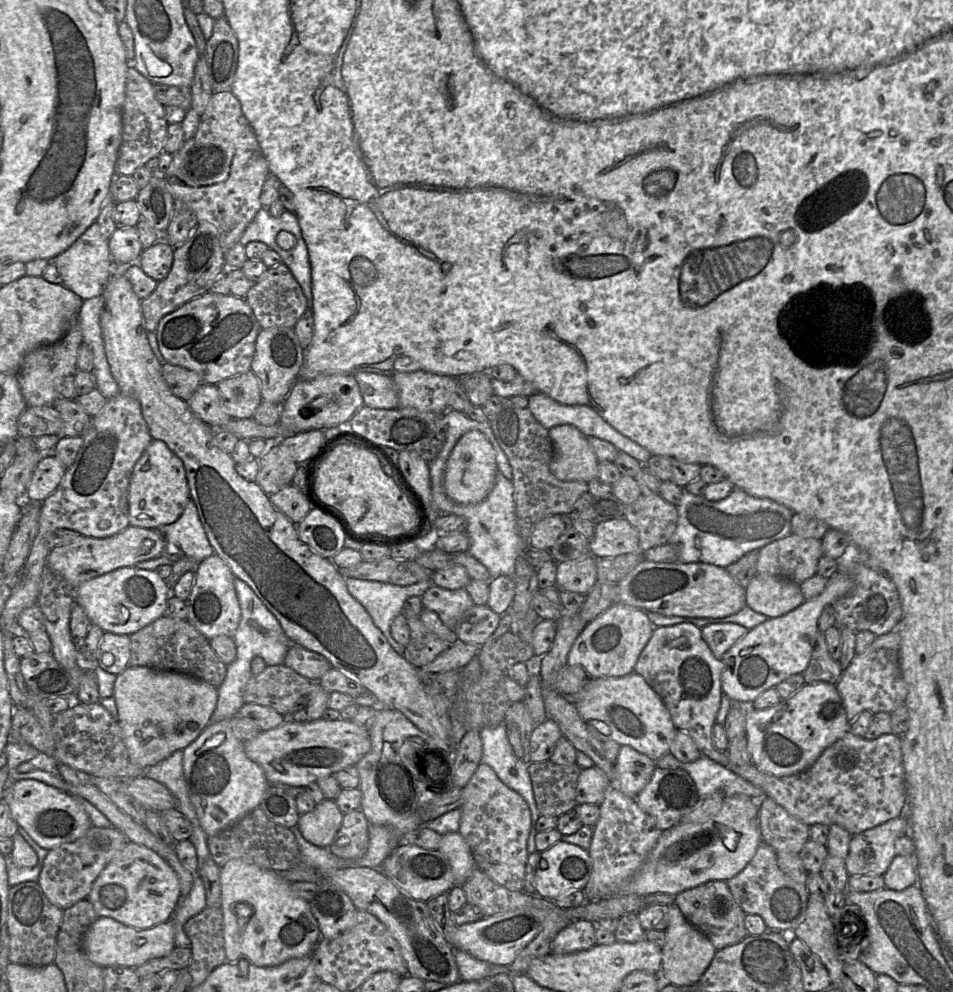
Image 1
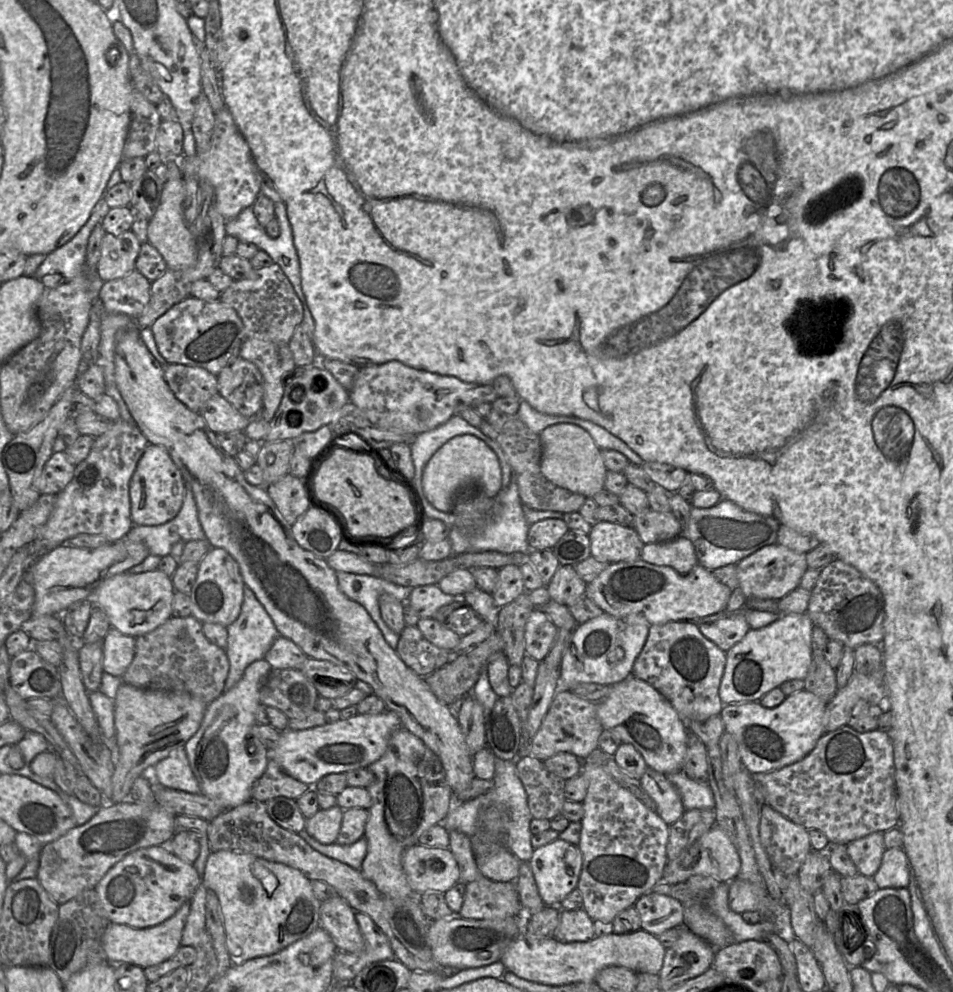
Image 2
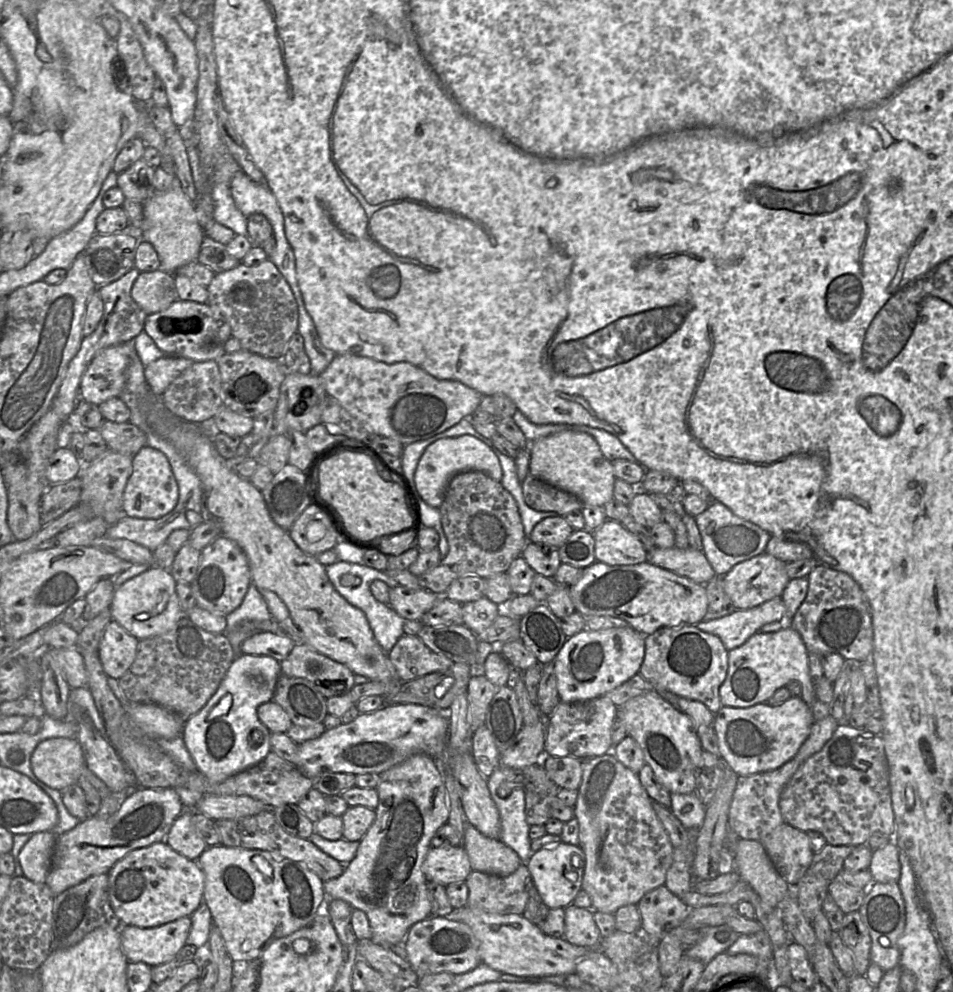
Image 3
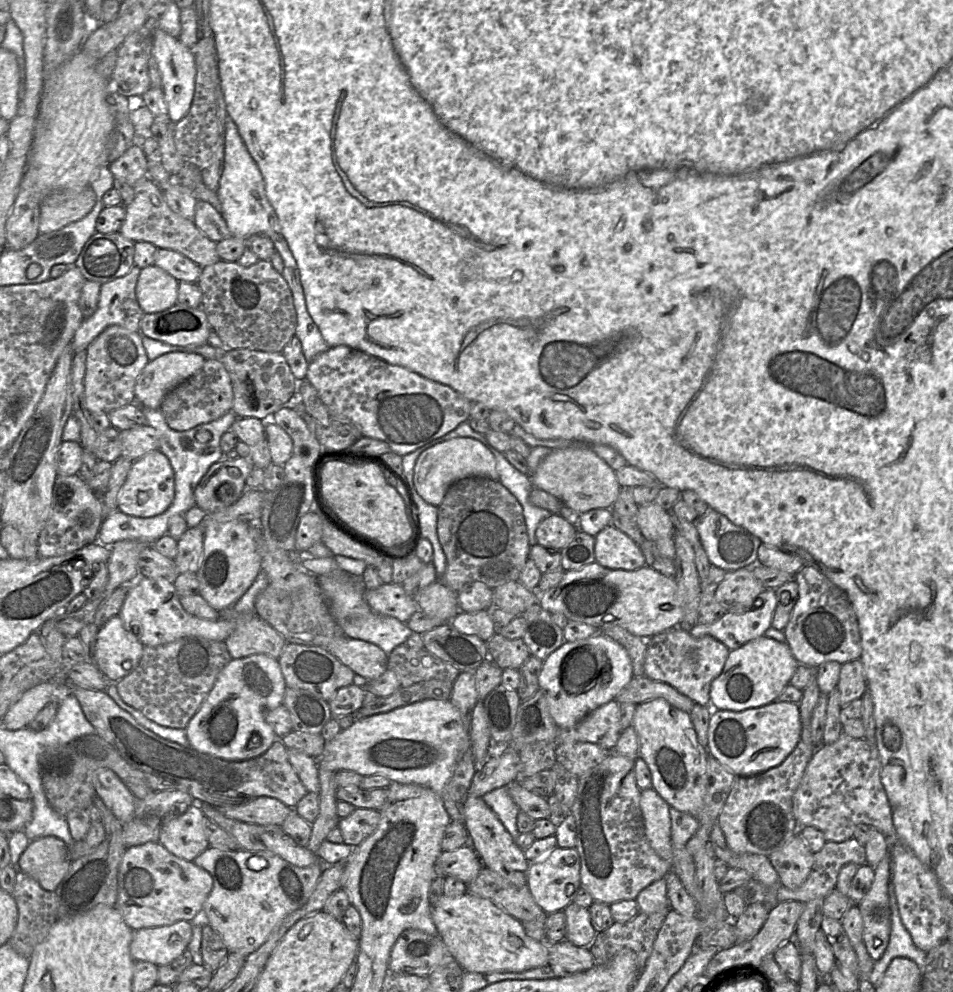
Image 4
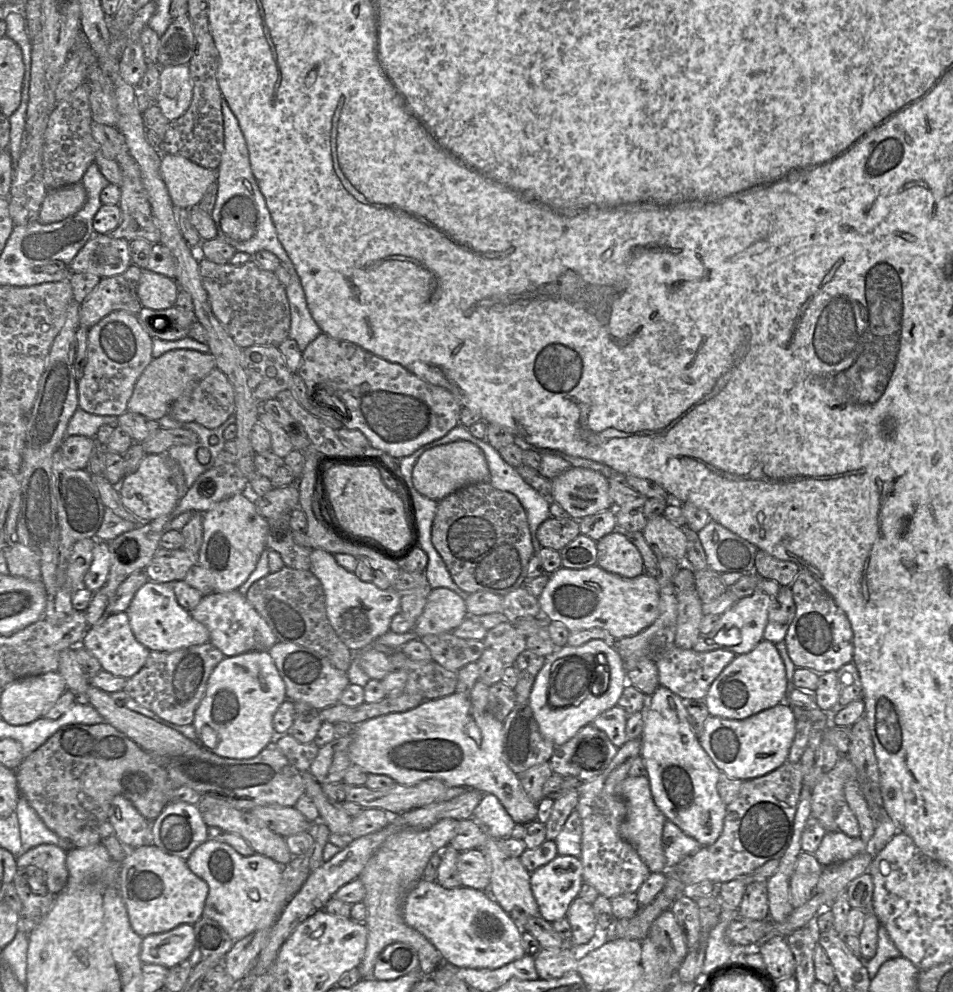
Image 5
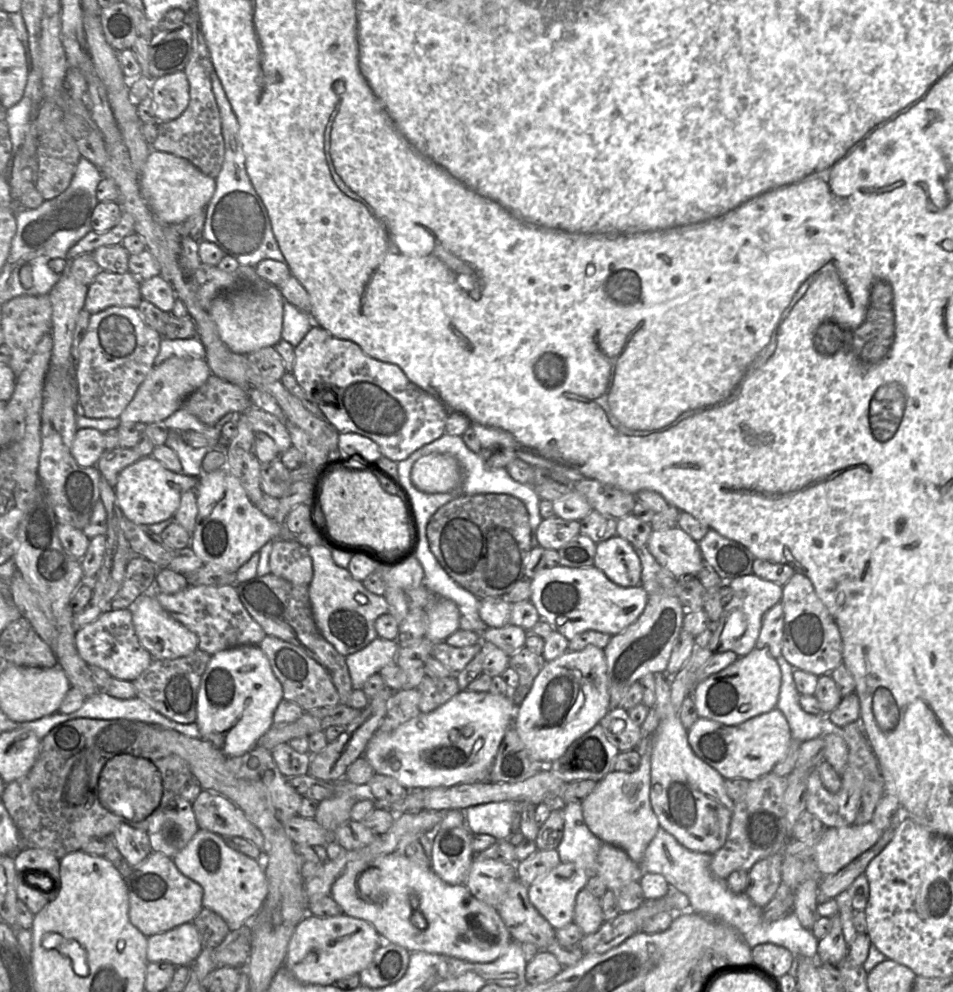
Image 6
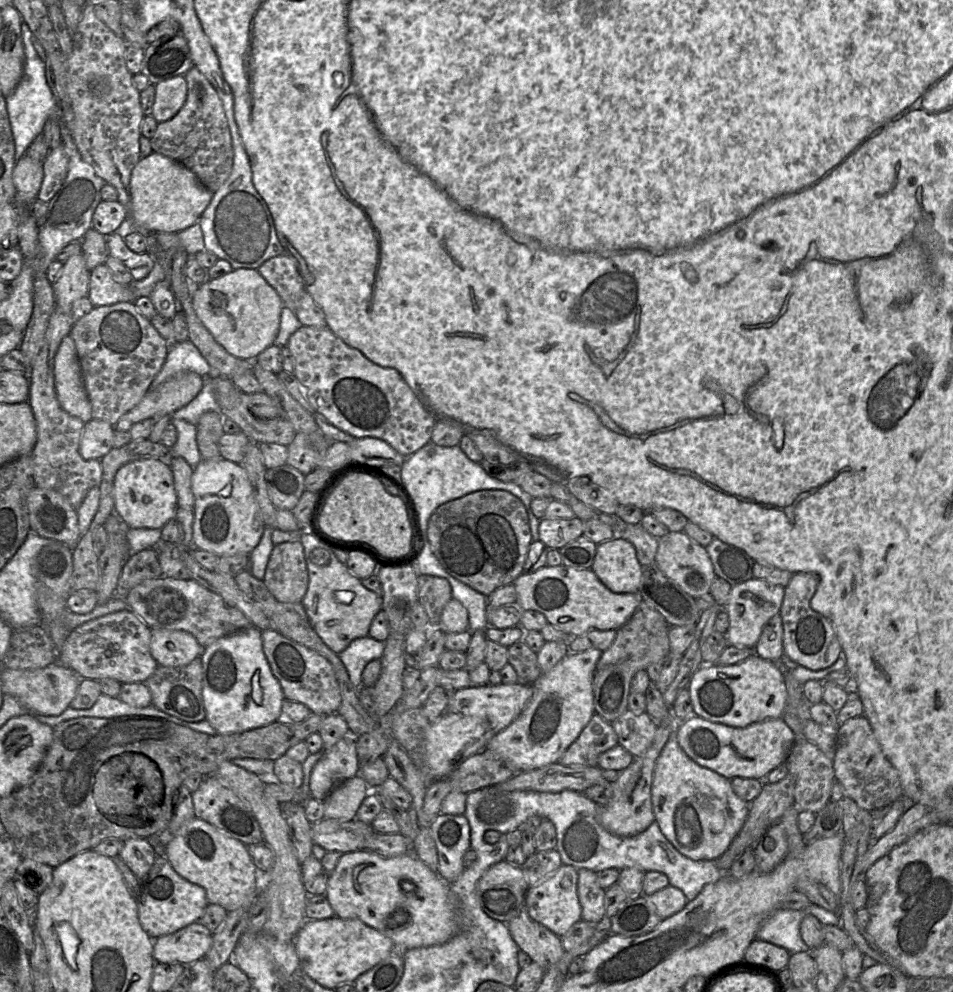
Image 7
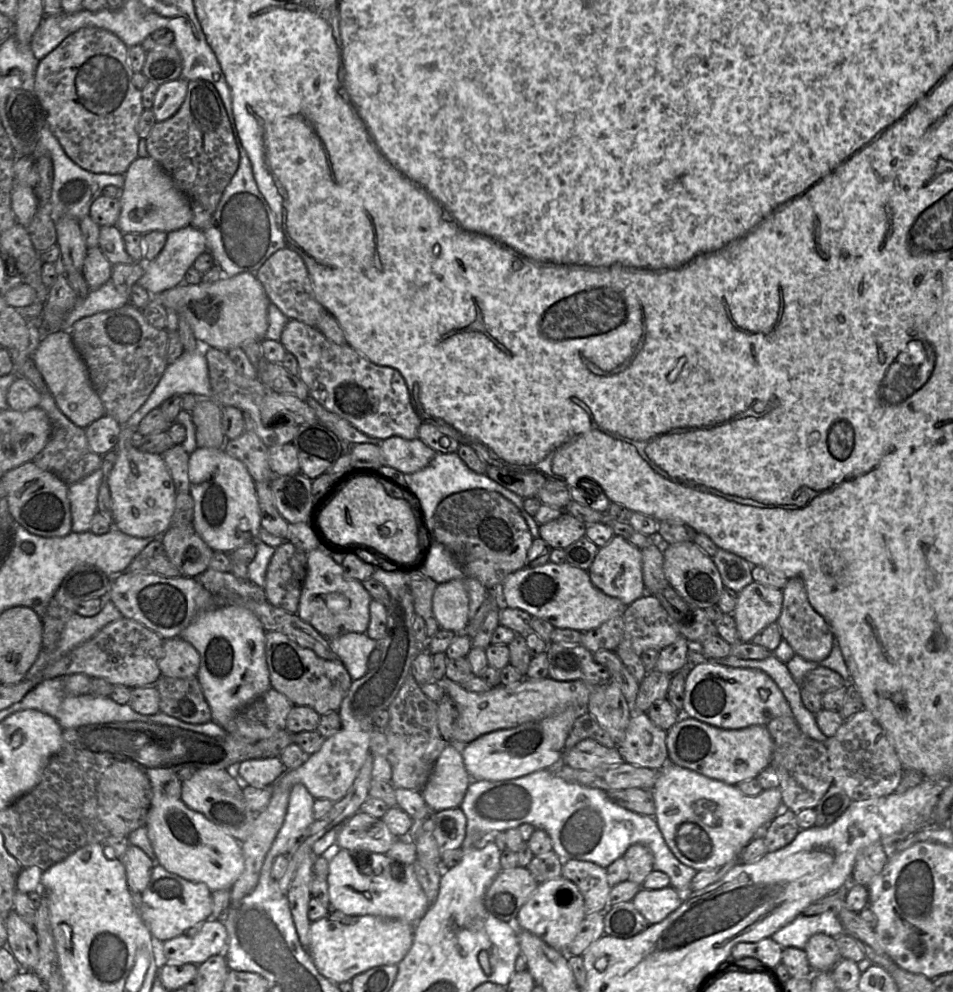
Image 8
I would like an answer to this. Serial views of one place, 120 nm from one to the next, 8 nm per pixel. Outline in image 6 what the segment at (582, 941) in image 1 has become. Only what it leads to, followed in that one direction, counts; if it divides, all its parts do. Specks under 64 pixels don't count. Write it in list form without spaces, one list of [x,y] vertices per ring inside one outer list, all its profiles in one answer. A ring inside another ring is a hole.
[[[585,887],[576,897],[573,922],[581,928],[585,936],[595,933],[605,922],[600,898],[592,895]]]

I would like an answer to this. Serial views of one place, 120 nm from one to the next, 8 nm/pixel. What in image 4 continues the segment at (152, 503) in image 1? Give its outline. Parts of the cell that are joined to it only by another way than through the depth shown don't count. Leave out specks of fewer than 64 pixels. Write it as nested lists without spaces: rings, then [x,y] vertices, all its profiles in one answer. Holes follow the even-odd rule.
[[[159,450],[133,461],[118,495],[118,509],[130,516],[148,518],[165,512],[175,497],[174,472],[168,458]]]

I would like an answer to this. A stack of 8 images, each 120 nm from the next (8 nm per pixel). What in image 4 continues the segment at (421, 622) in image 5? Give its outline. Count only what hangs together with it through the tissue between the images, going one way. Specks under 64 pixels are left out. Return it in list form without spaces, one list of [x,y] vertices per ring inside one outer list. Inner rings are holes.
[[[437,580],[412,598],[418,603],[419,609],[430,617],[438,618],[444,622],[451,622],[460,611],[457,593]]]

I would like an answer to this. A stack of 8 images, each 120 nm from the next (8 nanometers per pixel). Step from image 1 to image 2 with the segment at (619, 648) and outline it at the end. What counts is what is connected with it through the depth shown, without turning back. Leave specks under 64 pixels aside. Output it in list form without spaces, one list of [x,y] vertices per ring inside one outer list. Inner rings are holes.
[[[606,612],[577,625],[561,660],[560,688],[569,689],[579,683],[614,685],[630,677],[650,626],[645,619],[623,619]]]

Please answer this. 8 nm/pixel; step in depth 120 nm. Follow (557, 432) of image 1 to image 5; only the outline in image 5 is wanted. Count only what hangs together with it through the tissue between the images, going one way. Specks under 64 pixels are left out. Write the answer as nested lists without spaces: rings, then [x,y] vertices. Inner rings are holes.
[[[571,467],[551,482],[552,500],[574,520],[615,509],[609,495],[609,481],[599,472]]]

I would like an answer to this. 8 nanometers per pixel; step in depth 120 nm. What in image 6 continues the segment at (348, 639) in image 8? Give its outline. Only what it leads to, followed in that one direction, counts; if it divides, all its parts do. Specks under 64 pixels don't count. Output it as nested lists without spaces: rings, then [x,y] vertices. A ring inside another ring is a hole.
[[[377,637],[363,649],[346,656],[346,664],[349,669],[353,689],[362,689],[370,676],[379,673],[384,666],[396,663],[398,650],[399,645],[397,640]]]

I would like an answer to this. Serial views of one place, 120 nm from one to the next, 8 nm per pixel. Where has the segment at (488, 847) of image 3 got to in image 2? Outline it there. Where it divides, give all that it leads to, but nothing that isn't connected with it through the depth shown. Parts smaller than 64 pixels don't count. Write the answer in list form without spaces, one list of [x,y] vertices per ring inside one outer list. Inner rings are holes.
[[[505,846],[495,855],[475,857],[480,873],[497,882],[514,882],[517,879],[521,861]]]

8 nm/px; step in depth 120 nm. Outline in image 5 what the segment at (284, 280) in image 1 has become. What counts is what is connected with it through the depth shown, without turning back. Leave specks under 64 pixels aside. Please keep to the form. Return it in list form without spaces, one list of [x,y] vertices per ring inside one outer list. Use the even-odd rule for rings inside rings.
[[[202,259],[199,261],[199,274],[214,316],[240,348],[245,349],[251,346],[278,347],[288,338],[291,314],[286,286],[281,284],[275,272],[262,269],[254,259],[243,265],[218,264]]]

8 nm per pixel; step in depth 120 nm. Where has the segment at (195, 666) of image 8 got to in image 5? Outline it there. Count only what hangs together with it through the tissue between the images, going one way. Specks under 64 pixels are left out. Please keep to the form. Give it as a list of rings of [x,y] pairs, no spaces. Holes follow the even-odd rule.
[[[147,581],[135,593],[125,612],[134,637],[150,651],[173,652],[209,642],[207,628],[178,604],[172,584]]]

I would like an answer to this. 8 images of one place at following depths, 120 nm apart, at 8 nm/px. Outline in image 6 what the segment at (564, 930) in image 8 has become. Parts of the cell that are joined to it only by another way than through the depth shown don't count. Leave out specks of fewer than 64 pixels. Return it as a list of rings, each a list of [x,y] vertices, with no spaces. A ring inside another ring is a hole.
[[[573,862],[560,863],[528,887],[530,902],[555,929],[573,922],[578,893],[590,874]]]

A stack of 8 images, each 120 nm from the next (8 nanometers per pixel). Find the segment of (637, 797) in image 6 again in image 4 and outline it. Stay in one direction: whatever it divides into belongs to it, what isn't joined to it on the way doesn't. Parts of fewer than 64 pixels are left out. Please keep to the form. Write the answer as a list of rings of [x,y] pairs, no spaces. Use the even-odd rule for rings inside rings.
[[[649,788],[641,790],[640,807],[643,816],[645,836],[650,846],[662,859],[664,859],[667,862],[671,862],[671,869],[672,869],[673,844],[671,842],[671,820],[669,814],[669,807],[670,807],[669,804],[653,788]]]

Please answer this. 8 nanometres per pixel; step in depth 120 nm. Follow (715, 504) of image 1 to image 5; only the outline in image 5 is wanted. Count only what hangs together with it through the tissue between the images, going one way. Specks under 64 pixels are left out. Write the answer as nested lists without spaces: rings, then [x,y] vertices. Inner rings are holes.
[[[710,520],[698,532],[709,568],[719,574],[727,572],[753,573],[759,550],[754,544]]]

